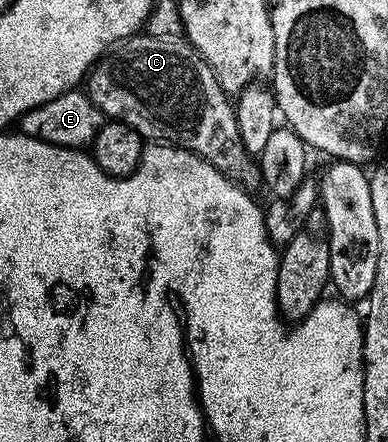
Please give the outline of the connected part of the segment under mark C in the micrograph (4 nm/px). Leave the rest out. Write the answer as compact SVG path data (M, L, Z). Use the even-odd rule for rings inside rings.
M137 35L128 37L125 41L121 41L109 48L104 54L97 59L95 65L88 70L86 78L86 94L92 101L94 107L100 109L105 118L121 121L130 127L134 127L134 131L138 131L140 136L152 143L163 143L165 145L175 145L182 149L188 149L192 153L198 154L202 160L210 162L215 169L224 177L229 177L231 181L236 182L241 189L245 191L256 191L260 189L262 182L260 178L260 168L257 165L257 158L253 154L246 151L246 147L242 147L242 139L238 135L238 123L236 122L236 111L233 102L230 100L229 94L224 92L224 88L218 83L218 79L199 53L188 44L187 40L180 37L171 37L170 39L158 39L147 35Z

